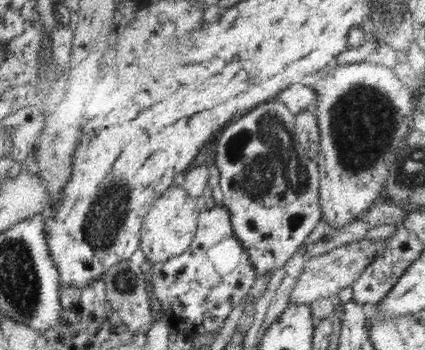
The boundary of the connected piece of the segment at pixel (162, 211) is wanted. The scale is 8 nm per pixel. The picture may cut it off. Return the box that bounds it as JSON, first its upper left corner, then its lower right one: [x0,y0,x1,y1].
[138,183,203,266]

